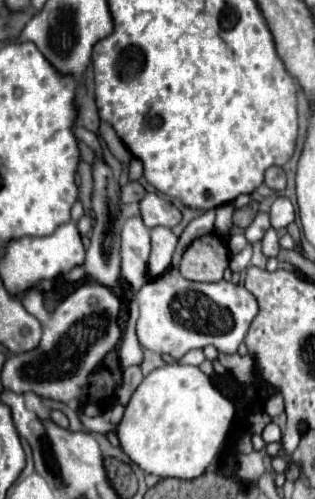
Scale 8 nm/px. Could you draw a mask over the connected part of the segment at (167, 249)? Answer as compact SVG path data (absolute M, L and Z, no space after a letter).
M154 227L150 231L152 237L152 253L148 261L150 277L158 277L170 267L174 249L176 249L176 235L168 227Z

